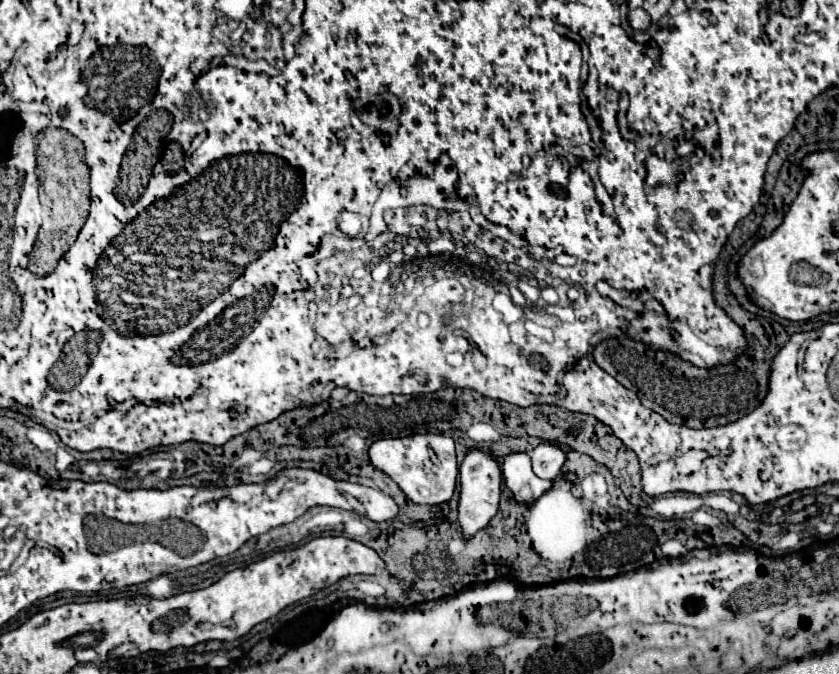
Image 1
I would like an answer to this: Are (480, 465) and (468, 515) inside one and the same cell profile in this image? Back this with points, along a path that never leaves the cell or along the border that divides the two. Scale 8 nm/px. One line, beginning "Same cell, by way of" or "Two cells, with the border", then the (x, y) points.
Same cell, by way of (477, 490)

